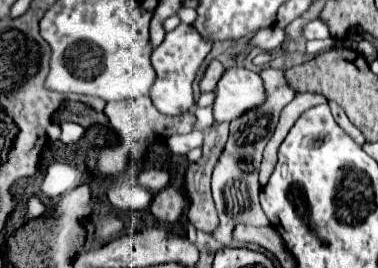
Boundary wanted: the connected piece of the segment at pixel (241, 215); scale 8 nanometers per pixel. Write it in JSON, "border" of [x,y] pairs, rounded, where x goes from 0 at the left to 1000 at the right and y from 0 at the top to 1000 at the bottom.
{"border":[[[698,254],[698,261],[688,261],[688,284],[698,299],[698,336],[704,336],[709,366],[698,388],[688,388],[688,403],[683,396],[661,403],[635,440],[608,455],[603,530],[561,642],[561,731],[566,731],[577,813],[582,813],[582,836],[561,866],[561,881],[582,910],[598,910],[598,918],[608,910],[614,851],[630,828],[667,836],[667,843],[709,843],[709,813],[698,806],[688,754],[683,754],[683,724],[688,724],[683,627],[688,627],[688,597],[693,597],[693,552],[704,545],[704,530],[714,522],[714,507],[730,478],[746,403],[778,366],[772,328],[762,328],[746,261]]]}

